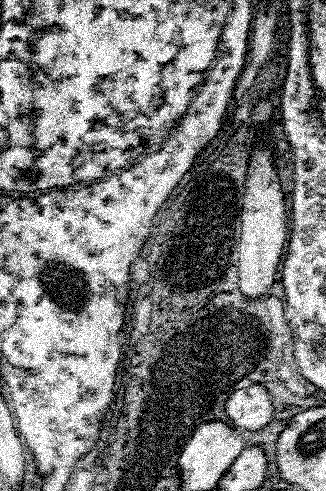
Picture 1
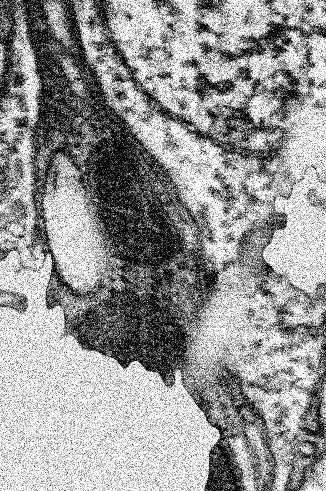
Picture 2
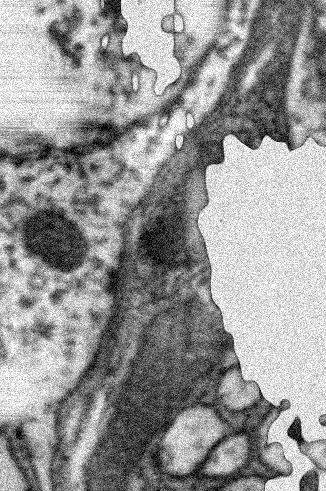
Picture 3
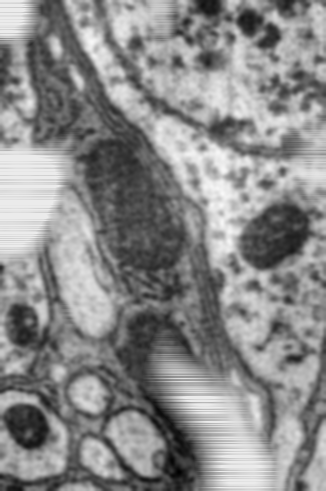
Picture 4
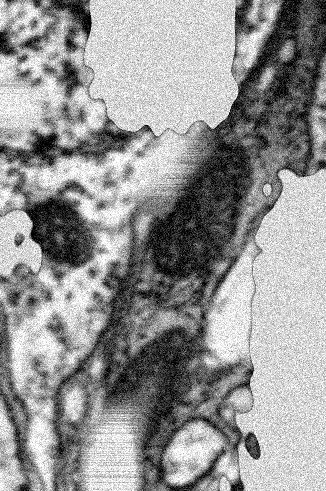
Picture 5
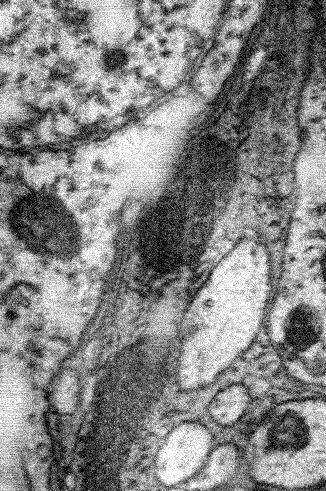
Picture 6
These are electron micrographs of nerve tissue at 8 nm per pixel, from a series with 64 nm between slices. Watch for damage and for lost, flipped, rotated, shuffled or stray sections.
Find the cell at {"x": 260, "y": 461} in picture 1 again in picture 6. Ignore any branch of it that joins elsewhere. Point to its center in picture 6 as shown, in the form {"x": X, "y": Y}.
{"x": 225, "y": 461}

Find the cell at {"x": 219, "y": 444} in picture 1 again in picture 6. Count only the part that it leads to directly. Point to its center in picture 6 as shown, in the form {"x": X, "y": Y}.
{"x": 187, "y": 448}

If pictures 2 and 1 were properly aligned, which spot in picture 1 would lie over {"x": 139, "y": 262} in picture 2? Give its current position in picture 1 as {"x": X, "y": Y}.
{"x": 190, "y": 291}

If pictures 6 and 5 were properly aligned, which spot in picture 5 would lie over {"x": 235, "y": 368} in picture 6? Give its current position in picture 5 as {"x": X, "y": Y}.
{"x": 242, "y": 375}

